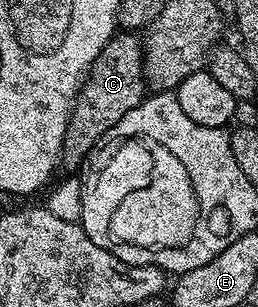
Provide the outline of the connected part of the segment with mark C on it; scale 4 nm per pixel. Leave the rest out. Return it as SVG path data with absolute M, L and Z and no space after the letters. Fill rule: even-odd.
M116 33L105 45L105 49L101 49L101 53L97 57L97 61L93 61L91 68L87 70L87 77L83 80L82 87L79 88L79 96L75 99L75 105L71 109L71 119L67 122L67 136L63 142L63 154L61 156L62 166L74 167L74 169L79 169L83 166L84 159L90 154L94 146L101 141L107 130L113 129L113 125L117 125L117 121L121 121L121 117L125 117L125 113L129 113L129 109L137 109L137 105L142 103L145 96L148 94L149 88L147 83L143 79L143 45L140 36L135 33Z

